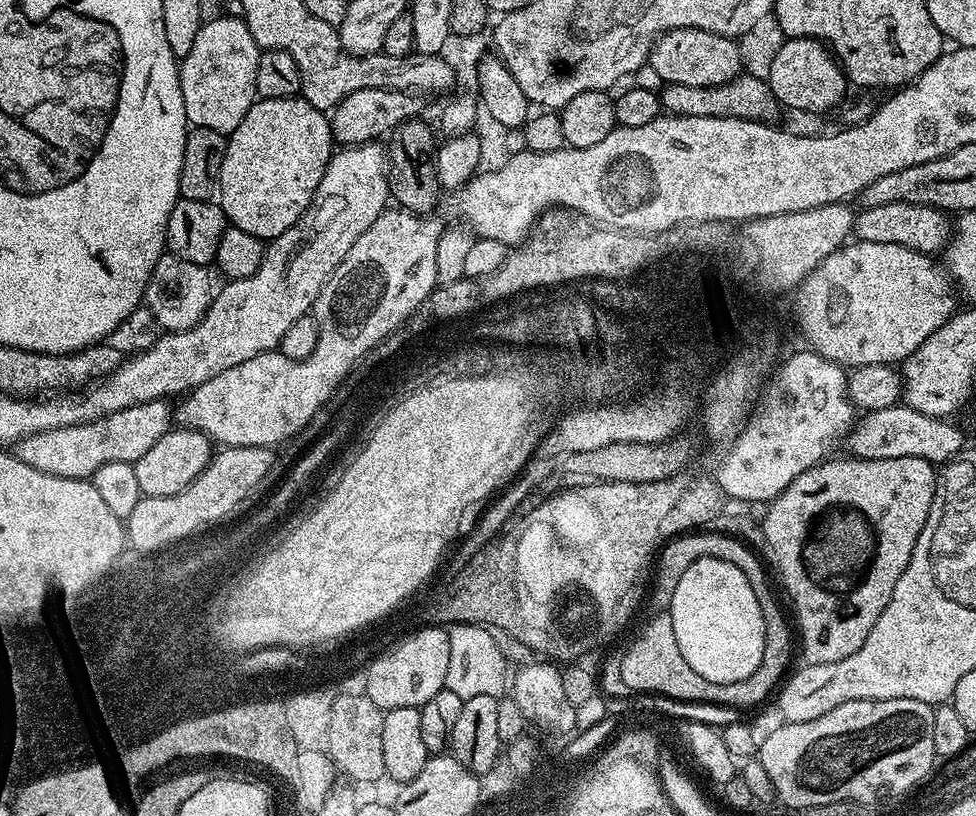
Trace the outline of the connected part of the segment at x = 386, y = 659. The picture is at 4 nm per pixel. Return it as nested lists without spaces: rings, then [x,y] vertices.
[[[421,627],[401,645],[392,646],[389,652],[373,665],[368,687],[362,692],[367,700],[374,702],[374,706],[378,706],[384,712],[395,708],[421,708],[423,704],[430,702],[430,698],[434,698],[434,694],[445,688],[446,666],[450,666],[450,638],[447,631],[443,627]]]

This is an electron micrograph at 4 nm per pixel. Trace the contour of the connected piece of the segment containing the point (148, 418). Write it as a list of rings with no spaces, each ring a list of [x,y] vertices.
[[[167,399],[151,400],[126,410],[118,410],[109,416],[99,416],[97,420],[88,420],[85,424],[36,432],[17,442],[14,454],[26,462],[26,466],[34,466],[34,470],[62,478],[86,480],[106,466],[106,462],[135,464],[142,454],[146,454],[146,450],[150,450],[150,446],[154,446],[154,442],[158,442],[158,438],[166,435],[173,424],[173,405]]]

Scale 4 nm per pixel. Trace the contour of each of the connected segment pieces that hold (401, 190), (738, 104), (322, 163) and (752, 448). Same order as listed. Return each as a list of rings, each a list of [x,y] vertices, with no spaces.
[[[424,118],[403,120],[393,128],[386,144],[388,154],[388,190],[391,199],[406,212],[427,217],[436,208],[442,189],[436,177],[434,153],[438,140],[432,137],[432,128]]]
[[[741,74],[718,86],[680,86],[664,84],[659,89],[661,109],[674,116],[733,116],[739,120],[775,121],[782,105],[770,90],[767,79]]]
[[[299,95],[257,99],[228,136],[226,158],[222,158],[218,203],[227,223],[265,242],[290,230],[310,206],[333,151],[329,117],[310,102]]]
[[[803,350],[797,356],[786,359],[775,369],[766,384],[766,395],[762,406],[757,407],[748,418],[745,428],[734,440],[736,449],[724,456],[720,469],[714,472],[717,483],[725,497],[733,496],[736,500],[749,500],[752,504],[763,505],[771,502],[806,470],[831,457],[836,443],[847,437],[854,424],[854,405],[848,399],[848,377],[845,369],[833,362],[822,358],[817,352]]]

